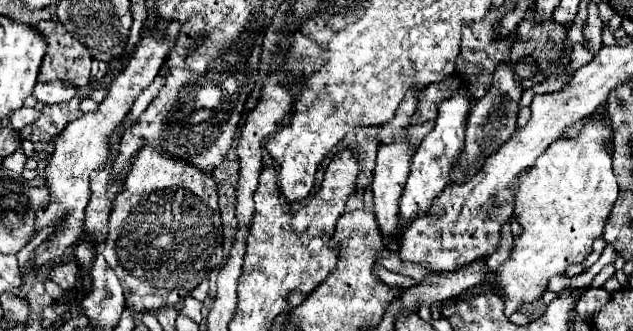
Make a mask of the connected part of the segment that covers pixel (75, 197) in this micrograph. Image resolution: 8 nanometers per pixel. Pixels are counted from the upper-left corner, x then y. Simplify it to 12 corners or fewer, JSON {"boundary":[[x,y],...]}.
{"boundary":[[180,22],[144,30],[98,110],[70,122],[46,170],[50,204],[36,230],[56,236],[34,266],[80,238],[90,172],[156,78]]}

